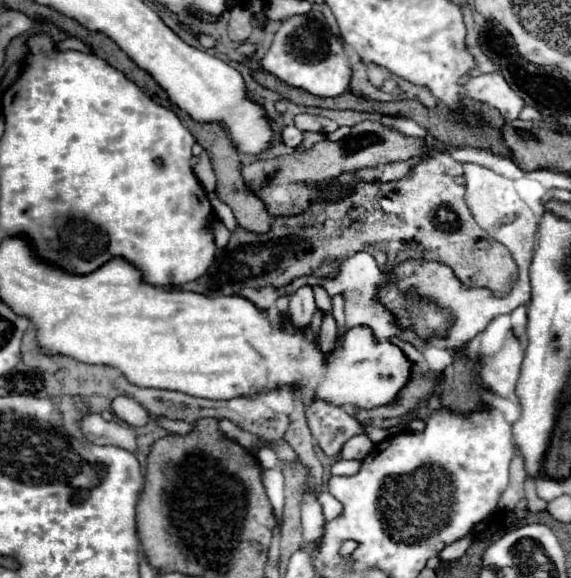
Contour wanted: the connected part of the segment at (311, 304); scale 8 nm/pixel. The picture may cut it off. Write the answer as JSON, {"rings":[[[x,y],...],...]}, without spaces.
{"rings":[[[301,286],[289,296],[289,314],[295,328],[307,328],[315,312],[315,298],[309,286]]]}

